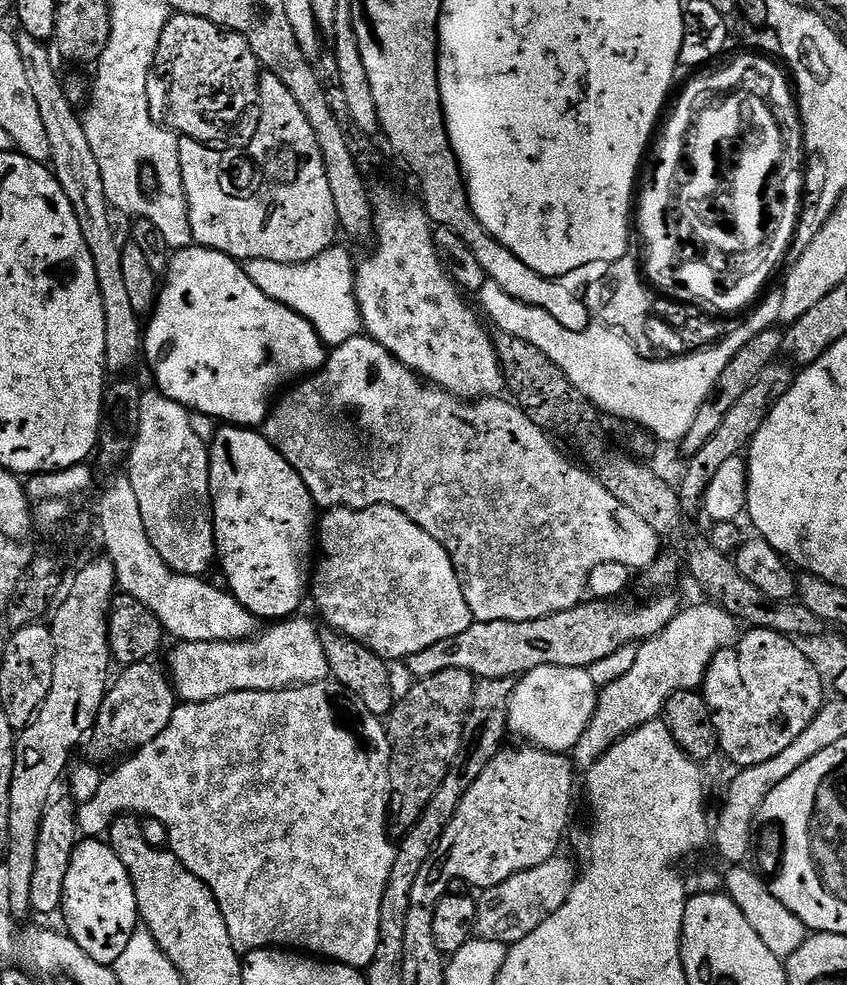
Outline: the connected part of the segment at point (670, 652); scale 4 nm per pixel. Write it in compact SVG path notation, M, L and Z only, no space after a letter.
M711 602L681 607L675 618L654 638L645 640L635 649L632 665L617 680L599 689L596 709L582 730L578 745L581 769L593 768L602 754L610 750L621 738L640 728L646 722L657 719L663 713L666 702L679 692L691 692L704 683L710 662L724 648L731 648L738 639L737 620L724 608Z

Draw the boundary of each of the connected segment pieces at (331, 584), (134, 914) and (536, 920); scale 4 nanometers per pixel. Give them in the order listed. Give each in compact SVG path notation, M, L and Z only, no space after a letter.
M381 504L369 508L329 508L319 517L318 555L310 576L310 596L316 599L316 608L324 615L327 627L362 642L362 646L389 662L403 661L418 654L418 650L426 650L426 646L434 646L434 642L462 634L462 630L470 630L473 621L454 562L442 542L430 538L402 510Z
M81 839L72 851L70 870L66 870L63 916L67 935L99 964L115 965L126 950L126 942L136 933L140 911L132 879L122 866L122 858L103 839Z
M564 854L554 855L542 862L542 866L522 870L511 878L506 878L506 882L498 882L498 886L483 889L478 896L479 939L487 940L492 946L511 946L522 942L526 934L538 930L538 926L542 926L542 922L546 922L546 918L550 918L550 914L554 914L554 910L562 906L574 886L578 868L569 860Z

